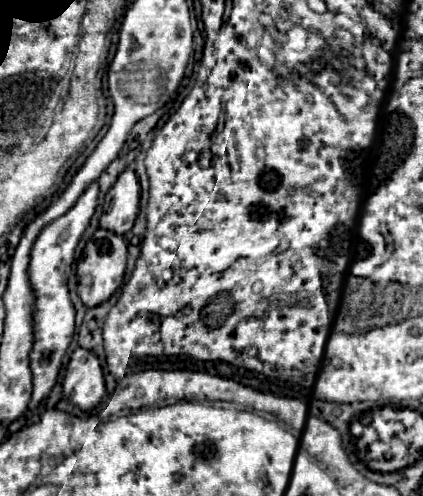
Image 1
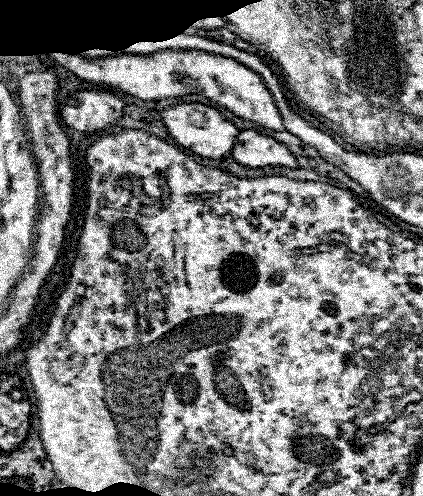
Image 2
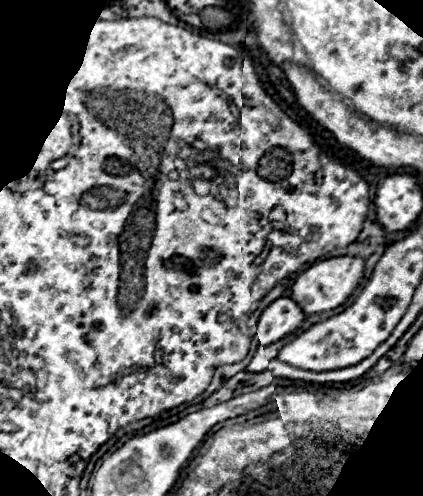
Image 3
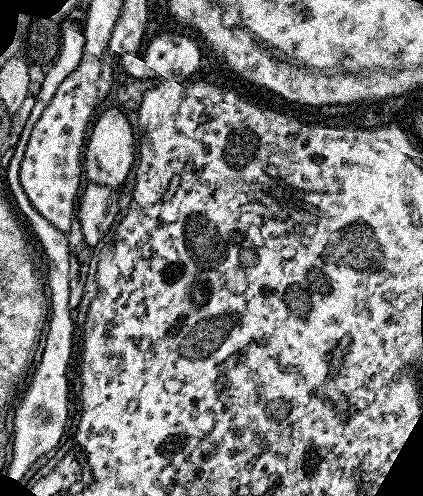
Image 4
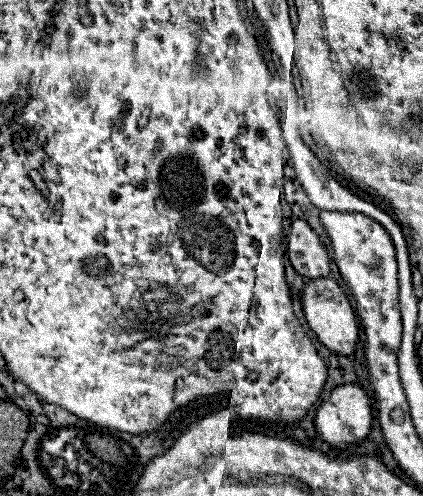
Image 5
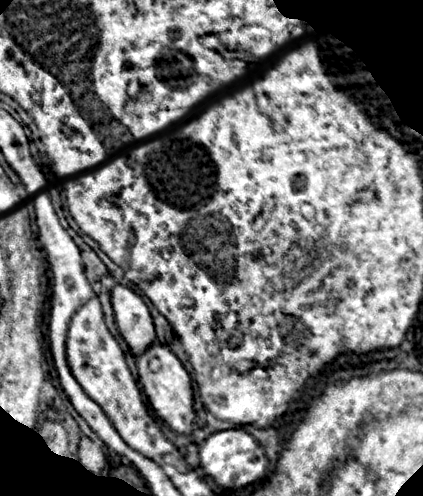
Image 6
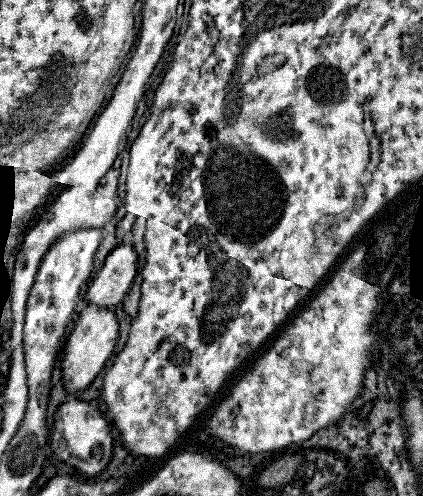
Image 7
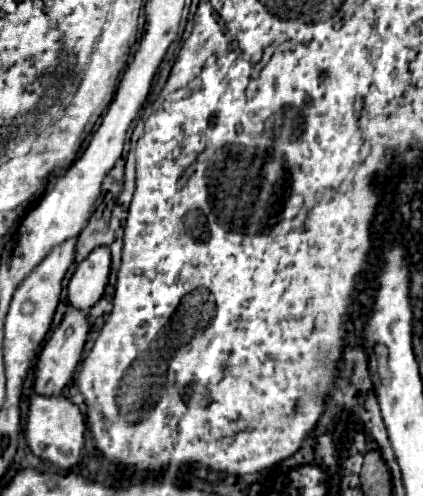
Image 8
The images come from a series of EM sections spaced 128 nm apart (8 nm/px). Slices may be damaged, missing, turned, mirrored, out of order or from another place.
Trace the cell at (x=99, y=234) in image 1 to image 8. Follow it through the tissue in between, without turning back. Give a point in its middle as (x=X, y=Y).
(x=60, y=358)

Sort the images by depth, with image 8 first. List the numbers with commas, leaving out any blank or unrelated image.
8, 7, 6, 5, 4, 3, 2, 1

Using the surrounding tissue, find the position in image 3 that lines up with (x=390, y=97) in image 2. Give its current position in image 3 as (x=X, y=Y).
(x=243, y=491)

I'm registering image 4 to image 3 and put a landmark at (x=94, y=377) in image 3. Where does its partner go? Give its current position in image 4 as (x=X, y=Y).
(x=147, y=402)

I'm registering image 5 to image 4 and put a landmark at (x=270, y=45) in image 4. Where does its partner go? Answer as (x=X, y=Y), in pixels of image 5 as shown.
(x=259, y=465)

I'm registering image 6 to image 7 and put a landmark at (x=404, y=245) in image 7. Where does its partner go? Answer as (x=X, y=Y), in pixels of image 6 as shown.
(x=366, y=89)

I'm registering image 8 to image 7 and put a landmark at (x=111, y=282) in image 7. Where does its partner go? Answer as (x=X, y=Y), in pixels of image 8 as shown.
(x=92, y=269)

